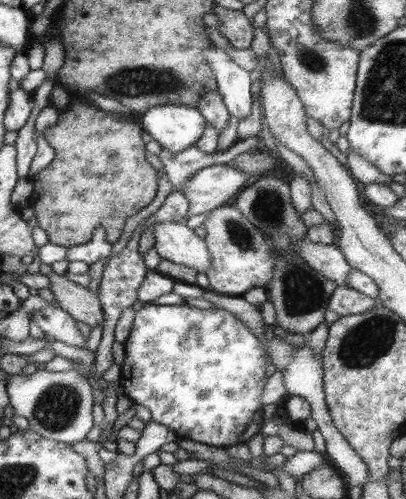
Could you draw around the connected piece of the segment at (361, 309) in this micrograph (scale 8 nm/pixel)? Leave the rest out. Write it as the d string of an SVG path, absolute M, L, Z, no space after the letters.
M346 285L337 286L329 297L327 309L339 316L365 313L377 304L377 300L367 297Z

